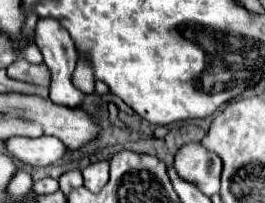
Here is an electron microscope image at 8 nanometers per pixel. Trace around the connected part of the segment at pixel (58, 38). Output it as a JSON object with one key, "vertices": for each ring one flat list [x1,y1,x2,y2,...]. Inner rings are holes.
{"vertices":[[39,20,35,44,51,70,51,100,63,106,81,106,85,94,73,84,77,50,69,32,57,20]]}

